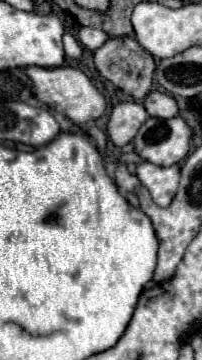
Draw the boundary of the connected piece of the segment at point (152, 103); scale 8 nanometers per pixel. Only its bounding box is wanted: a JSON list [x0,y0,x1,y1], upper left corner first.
[143,91,177,119]

